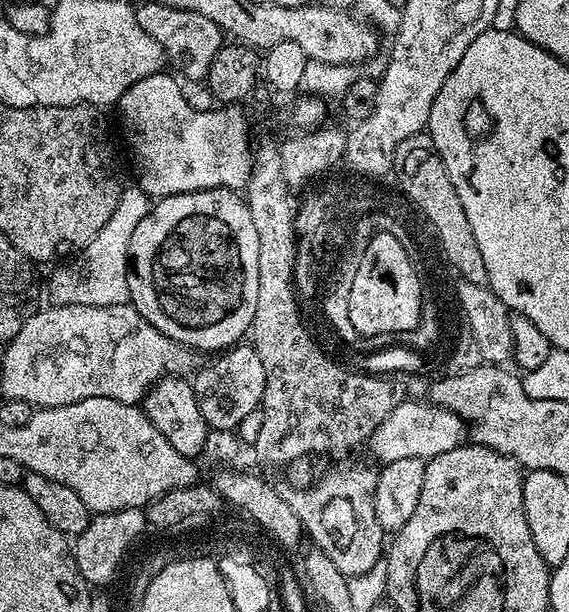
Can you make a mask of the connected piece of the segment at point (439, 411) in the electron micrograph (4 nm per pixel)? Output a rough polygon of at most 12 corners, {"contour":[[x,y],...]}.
{"contour":[[400,401],[369,447],[380,463],[457,448],[465,423],[430,401]]}

